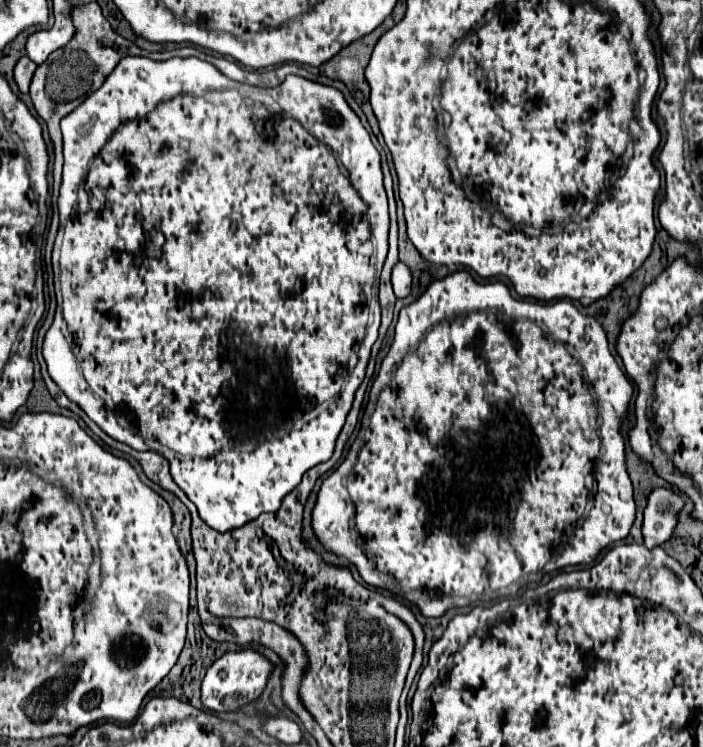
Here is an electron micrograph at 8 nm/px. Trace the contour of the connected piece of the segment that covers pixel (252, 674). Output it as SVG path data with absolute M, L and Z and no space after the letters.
M243 649L243 651L229 651L223 657L219 657L209 669L203 679L201 687L201 701L211 711L237 711L239 707L257 701L269 681L269 675L275 667L267 657L263 657L255 649Z

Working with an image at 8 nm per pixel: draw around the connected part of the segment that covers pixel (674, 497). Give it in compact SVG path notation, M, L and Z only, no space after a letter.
M665 487L653 489L643 513L643 537L647 549L663 545L671 539L683 507L685 499L677 491Z

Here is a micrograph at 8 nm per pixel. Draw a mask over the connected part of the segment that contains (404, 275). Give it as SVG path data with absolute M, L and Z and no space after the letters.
M397 261L395 267L393 267L393 275L391 275L391 281L393 281L393 291L397 297L407 297L409 291L411 291L411 271L409 267L403 263L403 261Z

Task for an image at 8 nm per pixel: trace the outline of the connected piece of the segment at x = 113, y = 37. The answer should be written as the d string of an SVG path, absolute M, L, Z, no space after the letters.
M93 1L93 3L85 3L85 7L73 7L73 25L75 25L75 35L73 35L73 39L65 45L65 47L61 47L61 49L57 49L55 53L51 53L49 57L47 57L47 61L45 63L41 63L39 67L37 67L37 71L35 71L35 75L33 75L33 81L31 81L31 99L33 99L33 105L35 105L35 111L45 119L45 123L47 123L47 127L49 127L49 135L51 135L51 139L53 139L53 145L55 145L55 157L54 157L54 170L53 170L53 185L52 185L52 194L51 194L51 222L49 226L49 232L47 235L46 240L46 247L44 252L44 262L46 267L47 273L47 281L46 284L48 286L49 295L50 295L50 304L49 309L47 311L46 317L43 321L43 324L38 330L38 335L36 338L35 346L36 346L36 357L40 364L41 370L41 361L45 363L45 360L42 355L42 344L45 338L45 334L50 328L56 307L57 301L55 296L54 290L54 274L52 270L52 250L54 246L54 241L57 236L58 228L59 228L59 211L57 206L57 199L59 196L59 189L61 185L62 179L62 169L63 169L63 137L61 133L61 129L59 129L59 121L67 115L67 113L71 113L73 109L77 109L91 93L95 93L101 85L103 85L103 81L107 79L107 75L117 67L117 63L123 59L123 57L127 57L127 55L143 55L143 57L149 57L149 59L153 59L153 61L165 61L165 59L169 59L171 57L171 51L163 51L163 53L147 53L147 51L143 51L143 49L139 49L133 41L127 41L127 39L123 39L121 35L117 35L113 29L111 29L111 25L109 25L109 21L103 17L103 13L101 13L101 7Z

